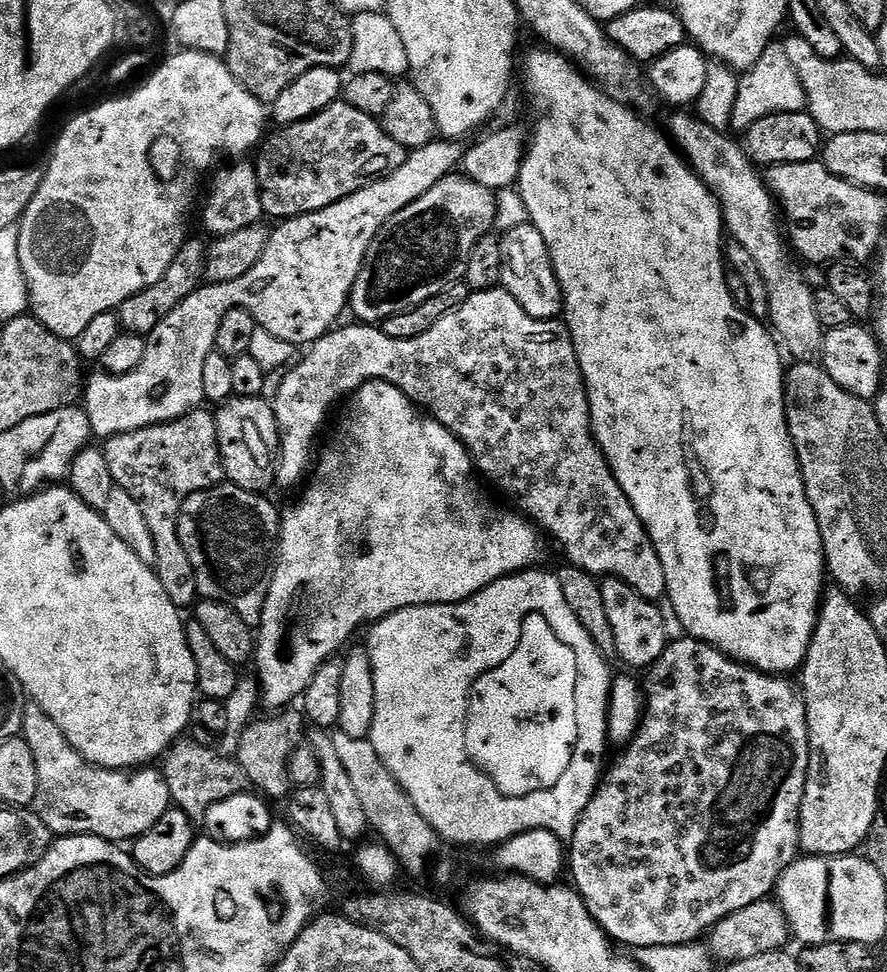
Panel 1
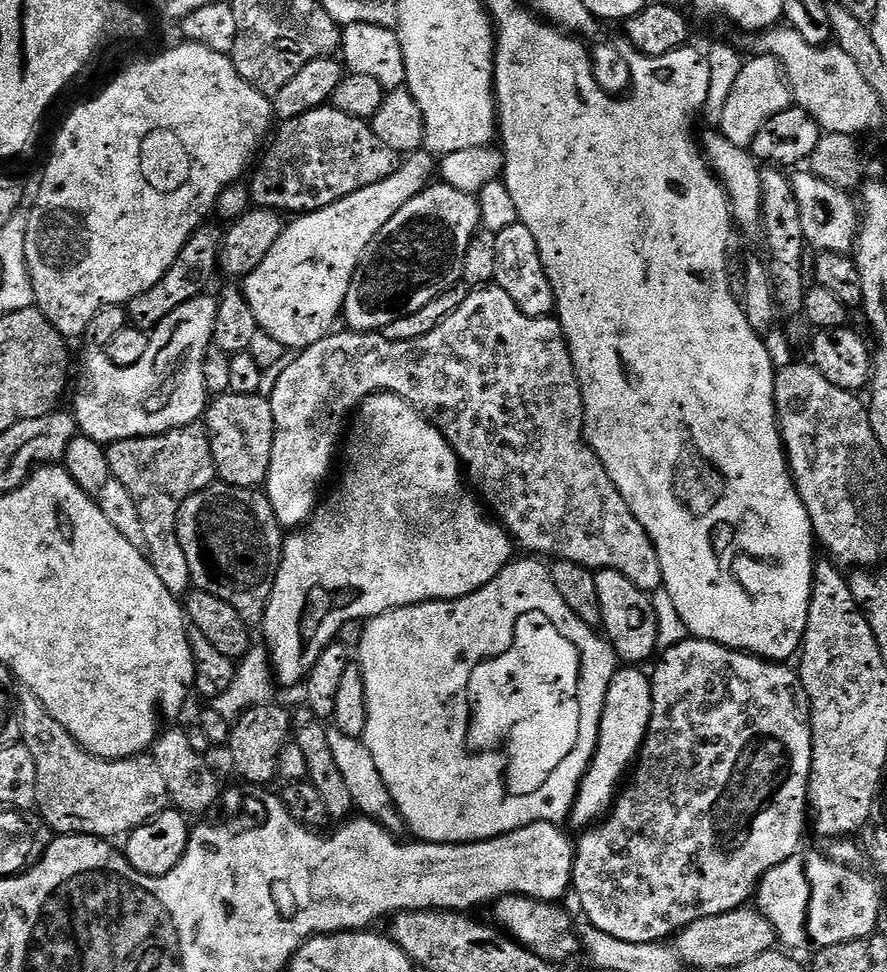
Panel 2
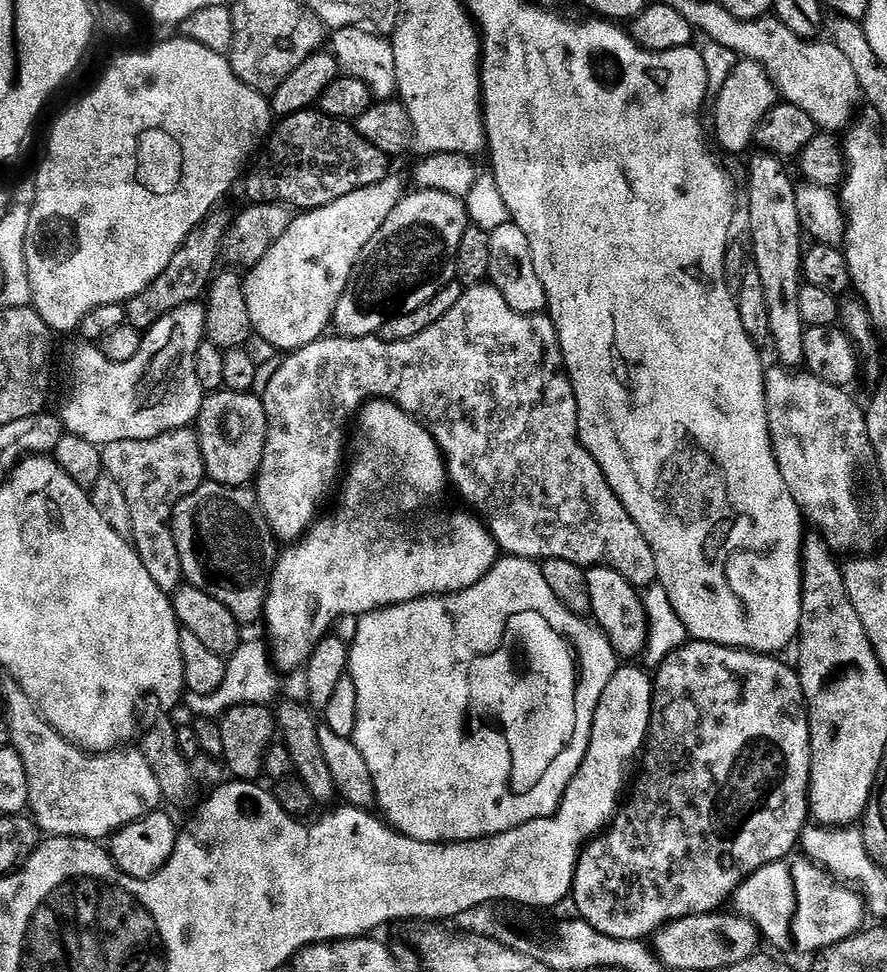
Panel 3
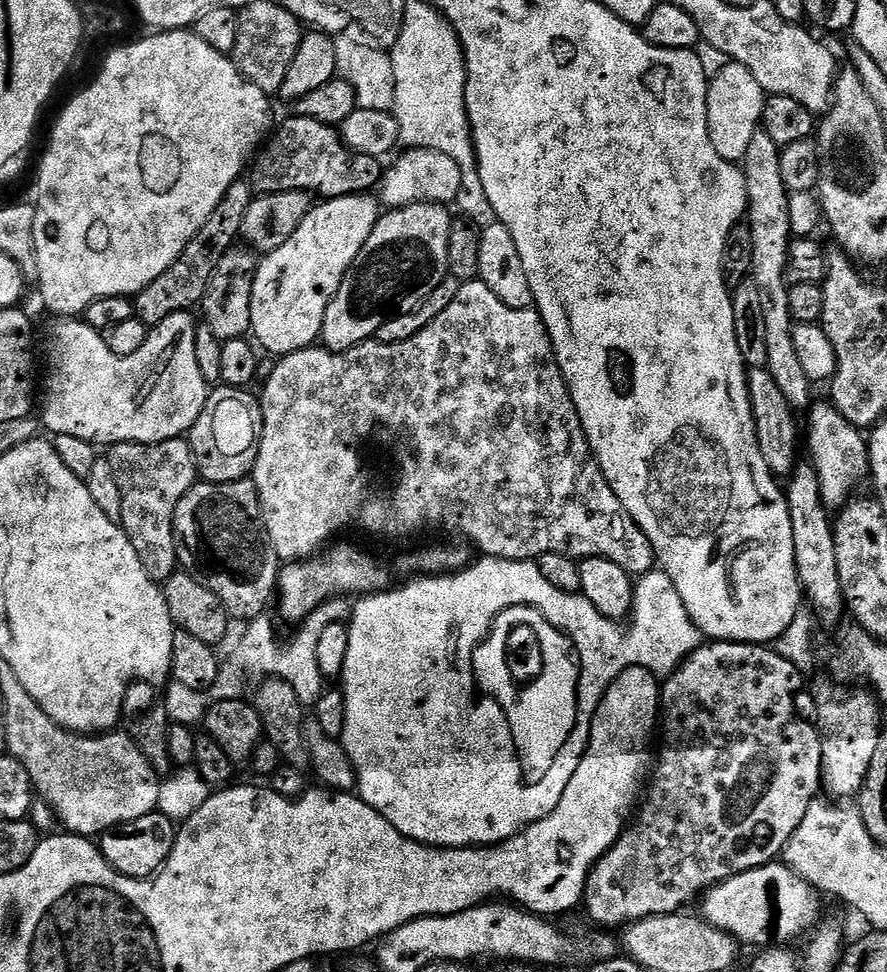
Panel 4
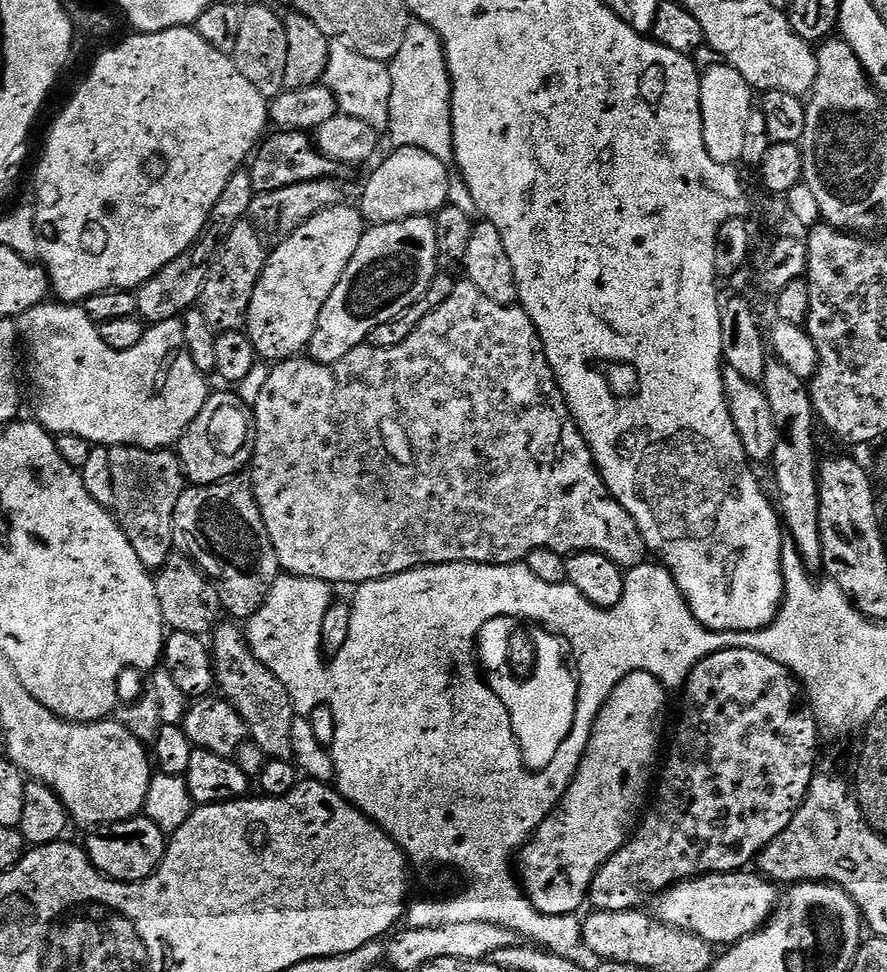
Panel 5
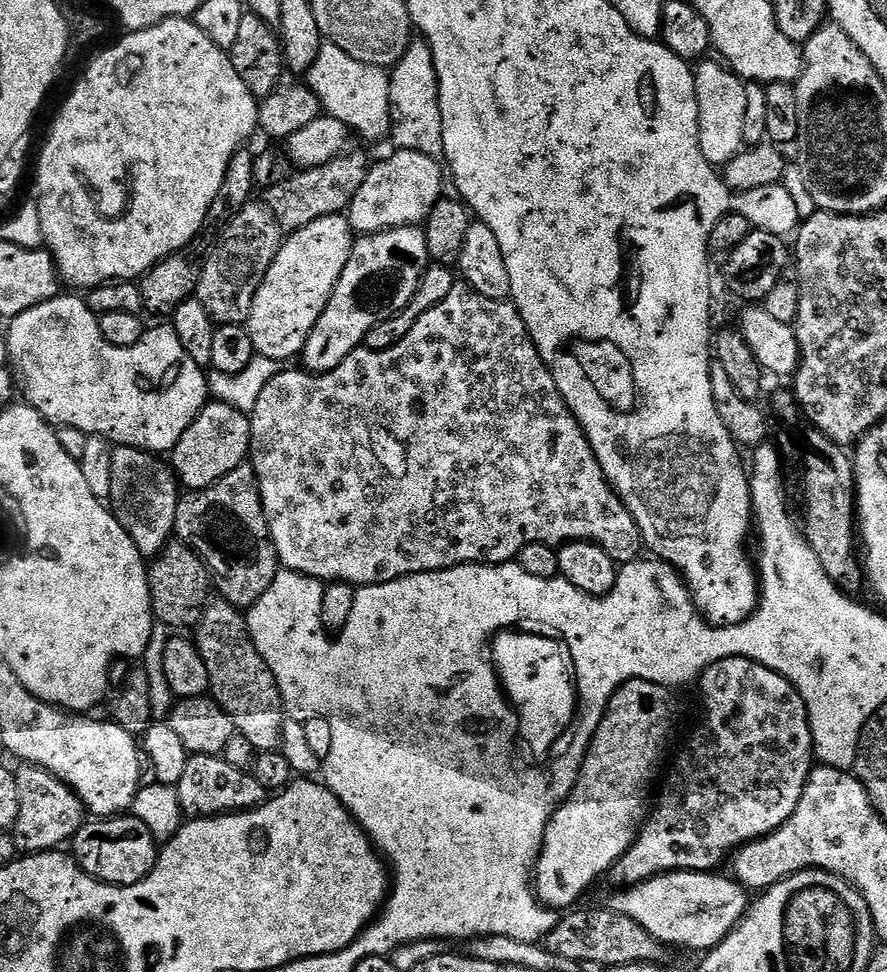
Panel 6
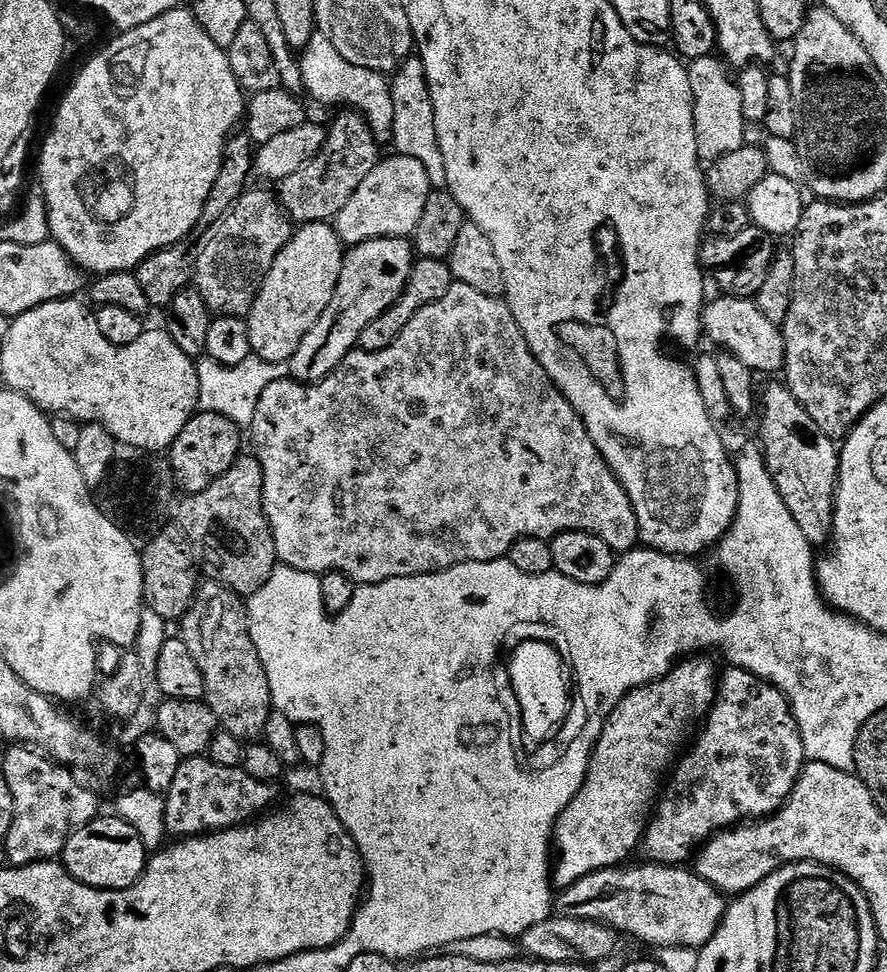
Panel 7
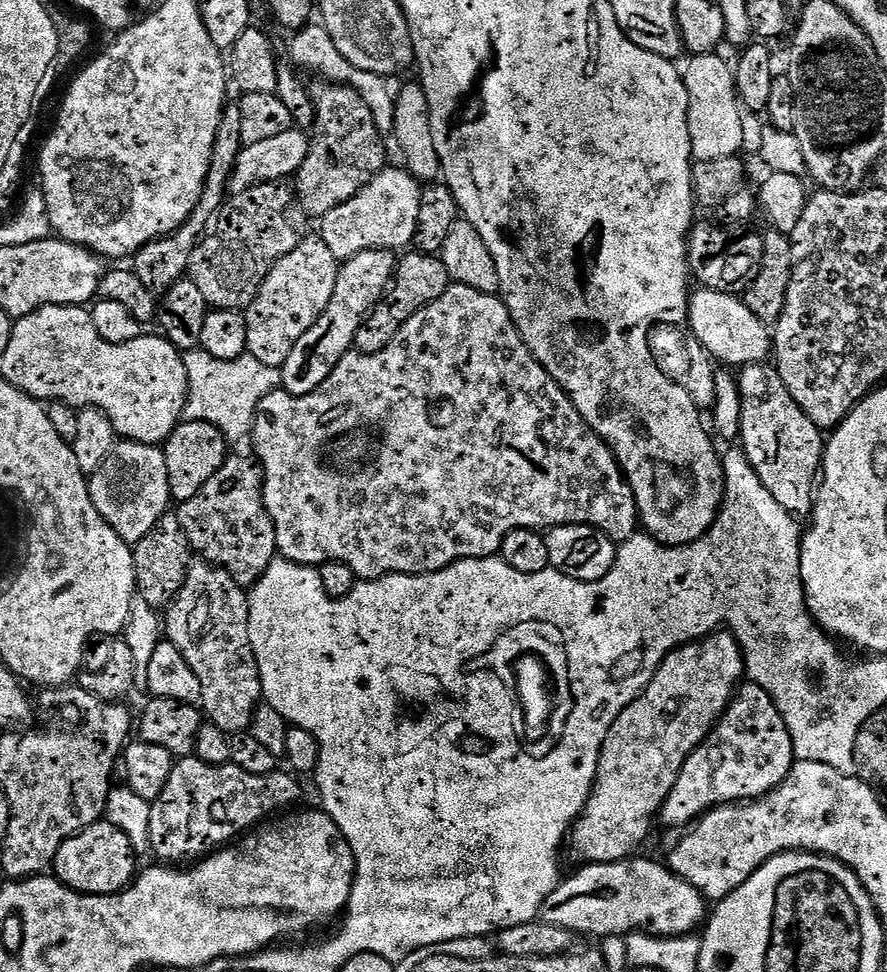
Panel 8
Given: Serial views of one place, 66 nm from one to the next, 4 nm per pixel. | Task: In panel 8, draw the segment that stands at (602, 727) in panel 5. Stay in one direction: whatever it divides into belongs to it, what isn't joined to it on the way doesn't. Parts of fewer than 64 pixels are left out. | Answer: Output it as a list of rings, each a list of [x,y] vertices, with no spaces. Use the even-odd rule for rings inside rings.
[[[727,630],[713,632],[699,642],[676,648],[660,663],[654,678],[643,688],[634,702],[618,714],[614,726],[606,734],[602,754],[598,758],[596,784],[584,812],[570,833],[570,844],[589,864],[609,864],[627,860],[640,848],[640,843],[652,828],[652,819],[661,815],[674,782],[678,782],[686,758],[712,733],[716,723],[724,717],[738,685],[745,679],[744,652],[736,637]]]

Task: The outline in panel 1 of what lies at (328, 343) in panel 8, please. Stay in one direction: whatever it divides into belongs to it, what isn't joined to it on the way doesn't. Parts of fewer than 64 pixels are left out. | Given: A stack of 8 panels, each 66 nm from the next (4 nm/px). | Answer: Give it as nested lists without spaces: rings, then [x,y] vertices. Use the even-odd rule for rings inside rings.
[[[453,174],[442,178],[422,198],[410,202],[394,218],[390,218],[378,230],[378,234],[370,242],[364,255],[362,266],[358,270],[358,278],[352,287],[350,312],[362,324],[383,325],[386,318],[394,314],[402,314],[446,290],[452,284],[461,283],[464,279],[466,262],[470,250],[483,236],[489,235],[496,219],[496,196],[489,189],[468,179],[463,174]]]

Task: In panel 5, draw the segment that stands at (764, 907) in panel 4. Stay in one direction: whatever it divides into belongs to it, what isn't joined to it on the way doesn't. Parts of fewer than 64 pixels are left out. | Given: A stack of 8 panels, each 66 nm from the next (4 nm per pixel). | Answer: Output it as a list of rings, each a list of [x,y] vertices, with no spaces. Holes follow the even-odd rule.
[[[713,872],[711,876],[684,880],[655,897],[654,915],[662,923],[698,934],[698,938],[714,946],[734,945],[760,931],[772,919],[782,900],[773,881],[753,872]]]

